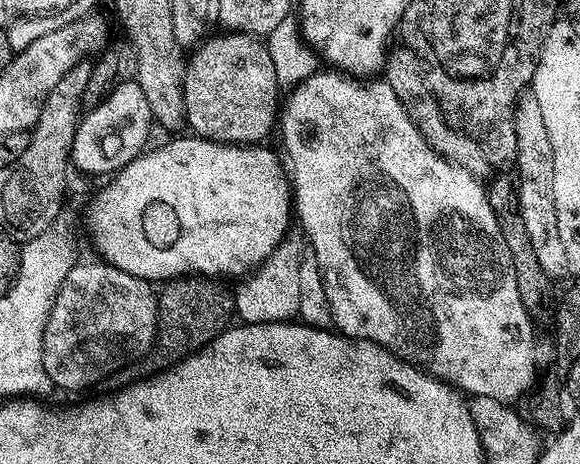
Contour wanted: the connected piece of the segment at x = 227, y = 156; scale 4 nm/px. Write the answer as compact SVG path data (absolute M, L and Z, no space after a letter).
M175 136L172 142L167 142L164 146L159 146L156 150L148 149L146 152L139 155L129 164L125 164L117 173L110 179L111 182L108 186L103 186L99 190L99 195L91 202L91 207L87 210L87 230L91 233L91 242L95 245L95 250L100 259L110 264L110 266L116 266L121 268L121 272L129 272L129 276L137 276L141 280L152 284L162 284L170 282L173 278L182 278L184 276L224 276L223 274L243 274L246 275L248 272L255 269L256 266L261 265L268 256L271 255L277 248L277 244L280 239L286 237L288 228L287 224L291 221L291 215L293 212L293 191L289 181L288 171L285 169L284 163L281 161L280 155L274 154L271 150L266 150L266 145L263 144L252 144L250 146L228 146L225 142L211 142L208 138L201 138L198 136L190 136L191 138L179 138L183 136Z

